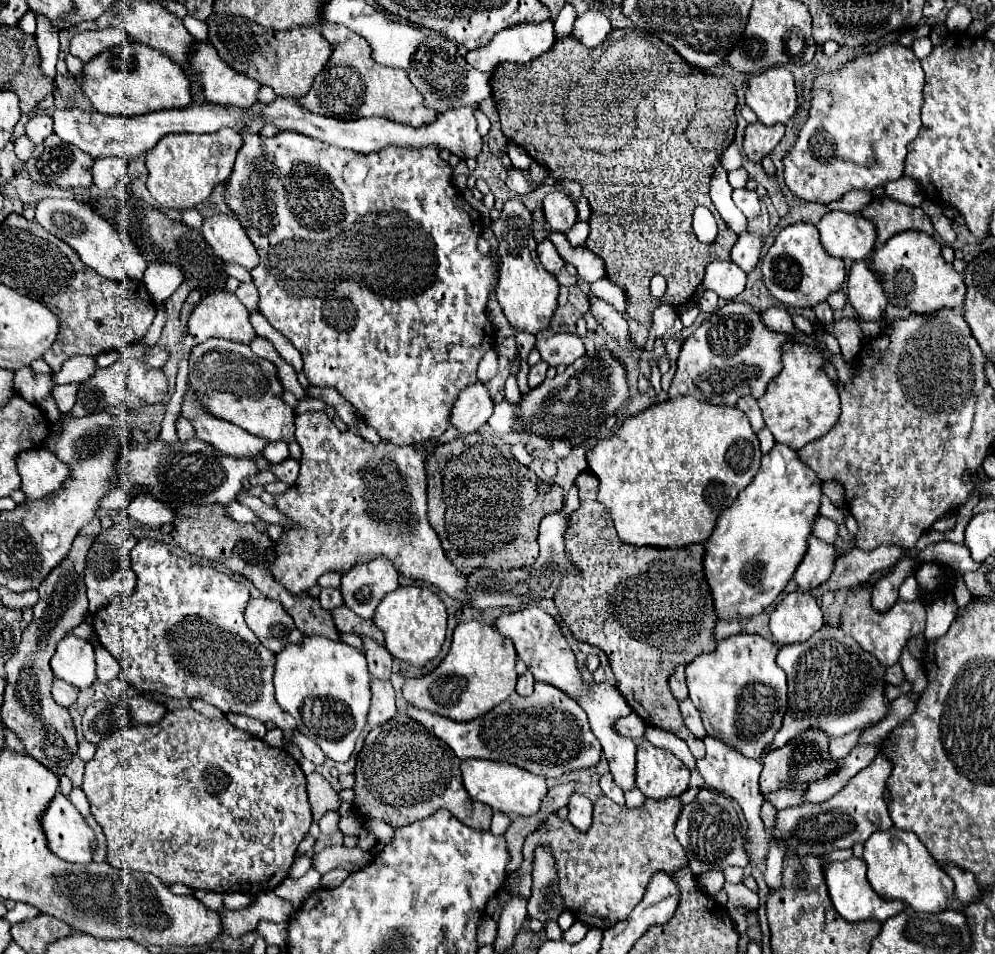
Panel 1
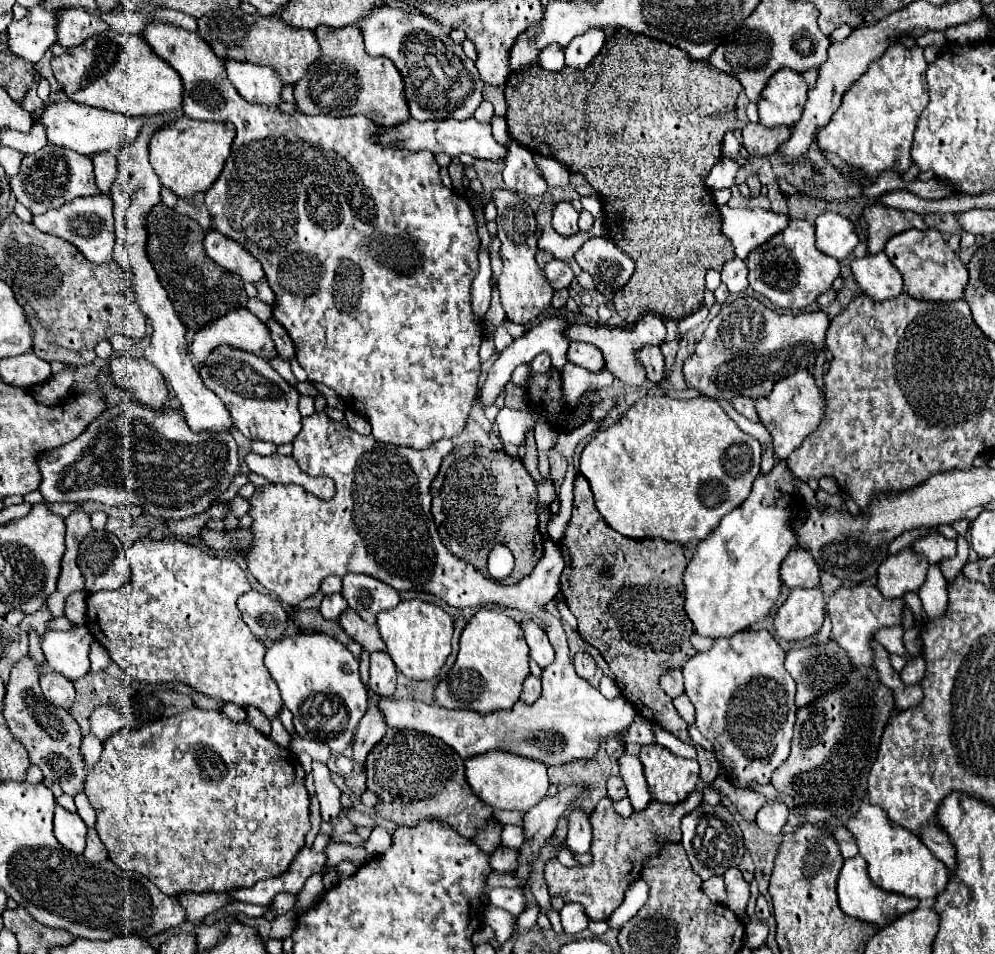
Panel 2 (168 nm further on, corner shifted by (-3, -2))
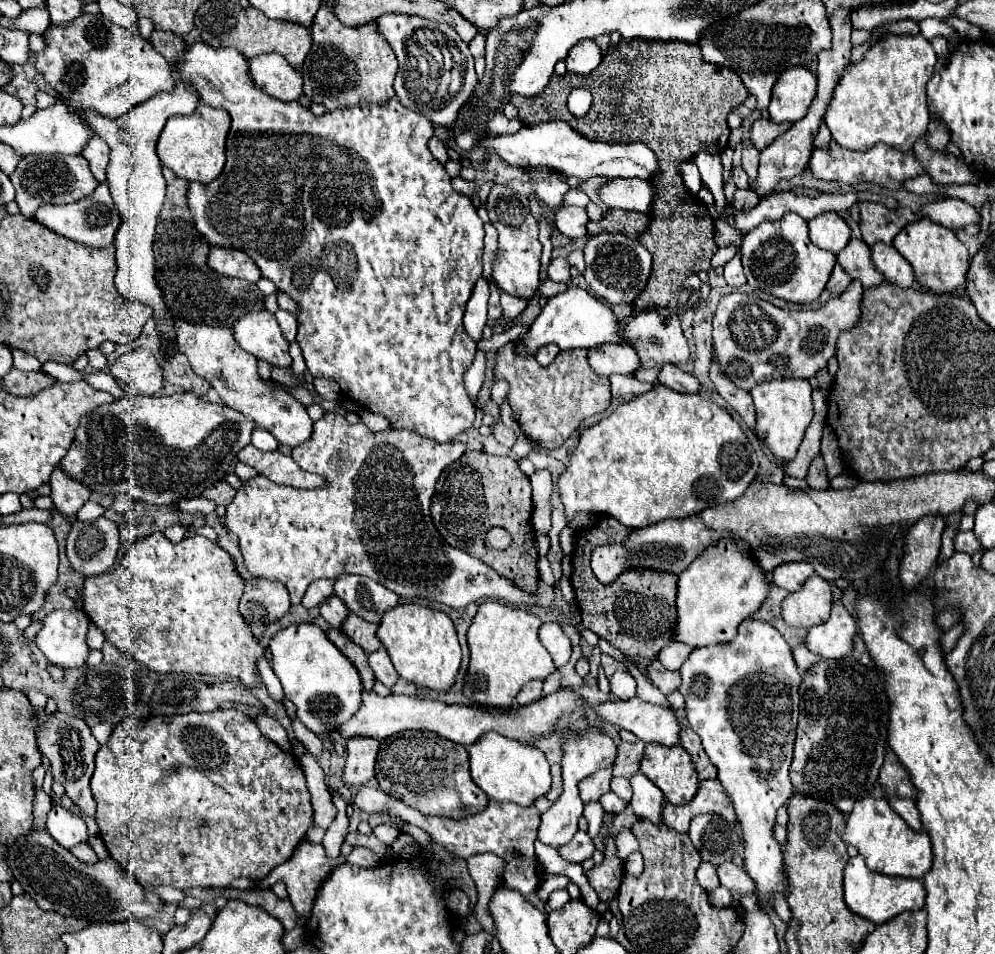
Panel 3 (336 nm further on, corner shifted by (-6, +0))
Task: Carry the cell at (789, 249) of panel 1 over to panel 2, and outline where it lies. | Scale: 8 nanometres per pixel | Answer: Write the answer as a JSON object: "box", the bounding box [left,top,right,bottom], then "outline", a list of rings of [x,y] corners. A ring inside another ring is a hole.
{"box":[747,220,841,310],"outline":[[[791,220],[783,232],[751,250],[747,256],[747,268],[749,286],[785,310],[807,308],[819,294],[829,290],[833,280],[841,274],[839,262],[817,250],[815,228],[807,220]]]}

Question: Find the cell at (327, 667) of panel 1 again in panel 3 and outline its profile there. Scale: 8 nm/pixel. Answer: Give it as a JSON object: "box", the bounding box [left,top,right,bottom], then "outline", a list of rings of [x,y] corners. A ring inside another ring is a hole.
{"box":[268,624,362,736],"outline":[[[292,624],[280,632],[276,632],[268,644],[270,648],[270,664],[274,674],[278,676],[278,680],[282,682],[284,694],[286,698],[296,706],[296,716],[298,720],[314,734],[322,736],[322,734],[332,734],[338,732],[338,728],[348,722],[348,718],[352,718],[352,714],[356,714],[356,710],[360,708],[360,694],[362,694],[362,682],[358,676],[356,666],[352,666],[352,662],[348,662],[348,658],[344,658],[344,654],[340,654],[340,650],[326,638],[324,630],[318,628],[316,624]]]}

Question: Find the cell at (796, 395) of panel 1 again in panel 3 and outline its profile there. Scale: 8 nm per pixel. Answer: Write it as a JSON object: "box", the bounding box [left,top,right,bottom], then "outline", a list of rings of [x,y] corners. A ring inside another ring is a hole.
{"box":[750,380,814,460],"outline":[[[772,380],[768,384],[760,384],[750,390],[756,406],[756,428],[758,436],[770,446],[770,450],[782,458],[782,460],[792,460],[802,444],[804,432],[814,416],[812,412],[812,386],[808,380]]]}

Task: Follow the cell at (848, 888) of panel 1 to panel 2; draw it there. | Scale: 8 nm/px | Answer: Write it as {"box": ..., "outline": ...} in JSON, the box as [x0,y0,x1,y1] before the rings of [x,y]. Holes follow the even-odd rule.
{"box":[837,856,917,928],"outline":[[[861,856],[849,858],[845,860],[841,874],[839,874],[839,882],[837,882],[837,894],[839,894],[839,906],[845,914],[859,918],[863,922],[875,924],[879,928],[887,926],[889,922],[893,922],[897,916],[903,916],[905,912],[911,912],[917,908],[917,900],[909,898],[909,896],[897,896],[897,892],[885,892],[883,888],[877,888],[867,874],[867,864]]]}

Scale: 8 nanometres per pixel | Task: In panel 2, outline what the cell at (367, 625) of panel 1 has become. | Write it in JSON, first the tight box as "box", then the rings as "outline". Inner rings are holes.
{"box":[339,608,385,652],"outline":[[[347,608],[347,610],[339,616],[339,624],[341,624],[341,628],[343,628],[355,642],[359,642],[367,652],[385,650],[385,642],[381,640],[381,634],[379,634],[377,626],[365,624],[365,622],[361,620],[361,616],[357,616],[357,612],[353,612],[351,608]]]}

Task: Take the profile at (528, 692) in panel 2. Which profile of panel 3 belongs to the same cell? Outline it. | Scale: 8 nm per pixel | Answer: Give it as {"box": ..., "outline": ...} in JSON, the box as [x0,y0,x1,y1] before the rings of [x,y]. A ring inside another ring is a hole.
{"box":[516,680,542,706],"outline":[[[532,680],[532,682],[528,682],[528,684],[518,692],[516,702],[518,702],[520,706],[524,706],[524,704],[530,704],[530,702],[538,700],[540,696],[542,696],[542,682],[540,682],[540,680]]]}

